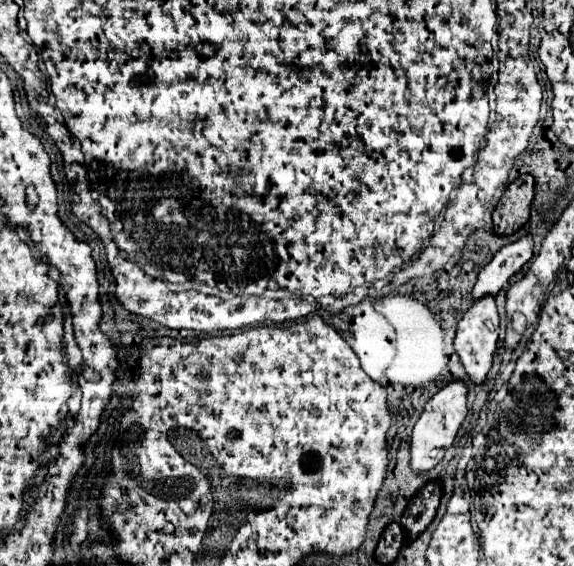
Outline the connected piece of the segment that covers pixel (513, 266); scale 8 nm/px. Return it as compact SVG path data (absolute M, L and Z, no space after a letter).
M523 237L515 243L505 245L491 263L487 263L479 271L479 279L473 287L473 301L479 301L487 295L495 297L503 285L533 257L533 241L531 237Z

